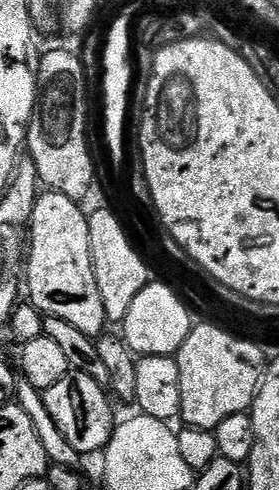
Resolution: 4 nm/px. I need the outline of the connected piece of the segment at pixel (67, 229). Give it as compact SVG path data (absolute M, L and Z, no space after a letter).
M50 191L40 192L39 196L35 199L35 206L33 207L33 215L31 216L31 224L29 226L29 233L31 232L31 250L27 253L27 285L25 281L25 293L29 296L30 304L34 305L40 313L56 317L57 319L65 319L65 323L69 323L69 327L77 327L77 331L81 331L86 337L98 339L104 336L105 327L108 328L109 322L105 315L105 303L101 303L101 291L97 291L97 275L93 271L93 255L89 247L89 223L87 222L88 214L83 213L84 206L78 201L69 199L60 193L52 193Z

